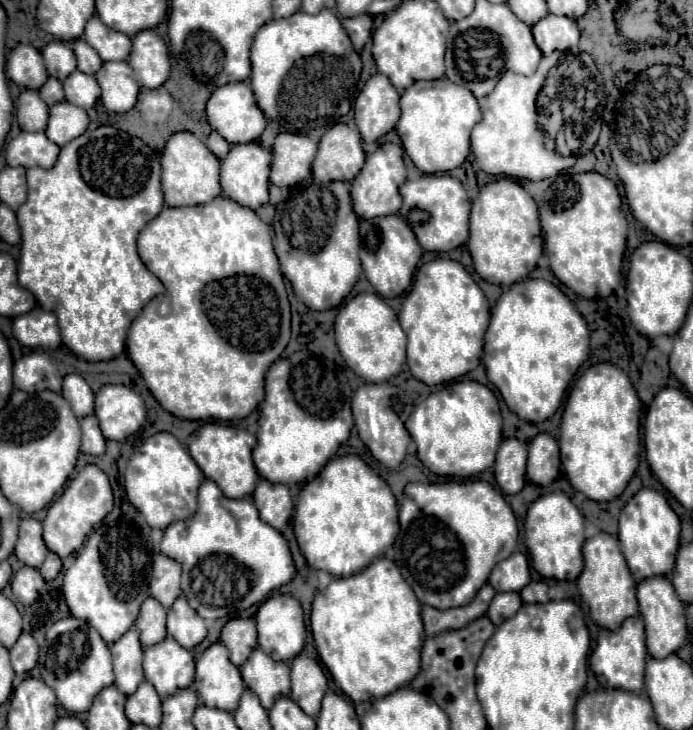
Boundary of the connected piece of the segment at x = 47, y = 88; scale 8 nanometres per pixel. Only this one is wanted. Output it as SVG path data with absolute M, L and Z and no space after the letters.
M49 78L47 84L43 84L43 88L39 90L39 94L41 94L41 98L45 100L47 106L65 100L65 98L63 98L63 86L61 86L61 82L55 80L55 78Z

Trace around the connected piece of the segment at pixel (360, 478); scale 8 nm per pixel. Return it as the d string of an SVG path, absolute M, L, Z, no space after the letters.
M359 456L331 458L327 468L305 484L295 508L295 536L307 564L333 576L361 572L383 556L399 534L397 500L387 482Z

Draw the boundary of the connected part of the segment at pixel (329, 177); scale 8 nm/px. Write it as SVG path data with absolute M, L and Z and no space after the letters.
M335 124L319 142L319 152L313 160L313 176L323 184L335 180L349 182L359 174L363 162L365 152L361 148L361 136L357 128Z

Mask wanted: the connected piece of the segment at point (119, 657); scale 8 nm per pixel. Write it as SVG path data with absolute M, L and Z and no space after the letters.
M131 628L127 636L121 636L111 646L113 670L115 670L115 686L125 696L131 696L135 688L143 682L143 648L139 642L139 630Z

